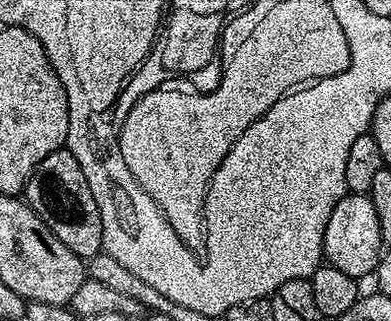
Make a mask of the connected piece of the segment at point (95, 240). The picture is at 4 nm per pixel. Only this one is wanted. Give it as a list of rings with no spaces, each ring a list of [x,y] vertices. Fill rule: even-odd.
[[[58,148],[35,166],[34,173],[26,179],[24,199],[72,254],[91,258],[103,251],[100,210],[96,198],[92,198],[92,190],[88,190],[88,178],[84,178],[84,170],[69,148]]]

